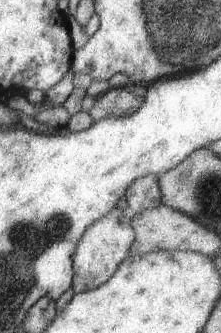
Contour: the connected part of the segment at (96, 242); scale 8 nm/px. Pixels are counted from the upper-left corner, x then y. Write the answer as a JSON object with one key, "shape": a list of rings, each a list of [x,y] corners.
{"shape":[[[115,208],[102,220],[94,223],[82,239],[75,256],[75,282],[73,290],[76,294],[93,291],[110,282],[120,270],[125,260],[133,254],[133,246],[136,244],[137,230],[133,225],[133,213],[130,209],[118,210]]]}

